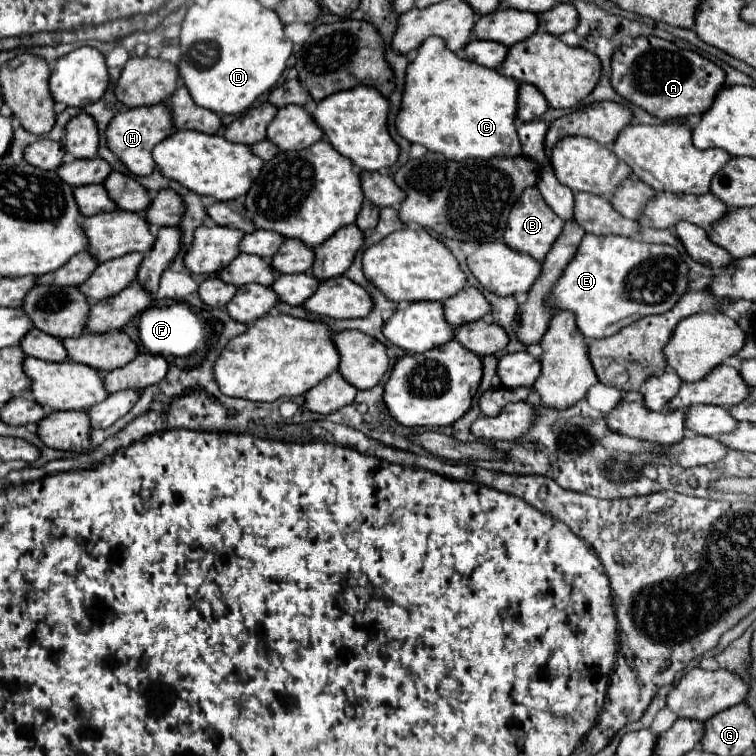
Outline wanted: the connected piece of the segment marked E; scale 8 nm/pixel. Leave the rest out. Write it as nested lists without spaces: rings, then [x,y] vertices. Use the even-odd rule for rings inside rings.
[[[584,235],[574,261],[564,269],[562,277],[554,285],[548,303],[554,303],[556,309],[568,309],[576,315],[576,325],[580,333],[588,339],[600,339],[614,335],[624,325],[630,325],[646,315],[666,313],[688,289],[688,265],[680,251],[672,245],[654,245],[640,239],[628,239],[622,235]]]

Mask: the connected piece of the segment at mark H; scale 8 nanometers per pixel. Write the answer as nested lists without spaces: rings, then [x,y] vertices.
[[[166,103],[120,111],[120,113],[116,113],[116,117],[110,121],[110,125],[106,129],[110,151],[134,175],[150,175],[156,169],[154,159],[152,159],[152,149],[154,149],[154,145],[164,141],[170,133],[174,133],[174,125],[170,125],[170,109],[166,109]]]

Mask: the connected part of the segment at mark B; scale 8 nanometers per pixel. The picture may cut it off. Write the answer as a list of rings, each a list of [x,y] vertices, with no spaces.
[[[530,187],[522,193],[522,197],[514,203],[514,207],[510,211],[508,225],[506,225],[506,231],[504,231],[504,241],[506,241],[508,247],[522,251],[522,253],[528,253],[534,259],[542,261],[546,257],[546,253],[550,251],[552,243],[562,233],[562,227],[564,227],[564,221],[548,207],[548,203],[540,195],[540,191],[536,187]]]

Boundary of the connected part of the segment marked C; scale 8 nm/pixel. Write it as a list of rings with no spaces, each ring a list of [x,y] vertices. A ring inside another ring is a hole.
[[[428,37],[416,59],[408,65],[406,71],[406,89],[402,97],[402,109],[396,117],[396,127],[402,137],[410,143],[422,143],[432,153],[442,153],[452,161],[472,159],[492,159],[492,157],[516,157],[520,155],[520,141],[514,127],[518,111],[518,81],[502,77],[496,69],[482,67],[470,59],[454,55],[446,49],[444,41],[438,37]]]

